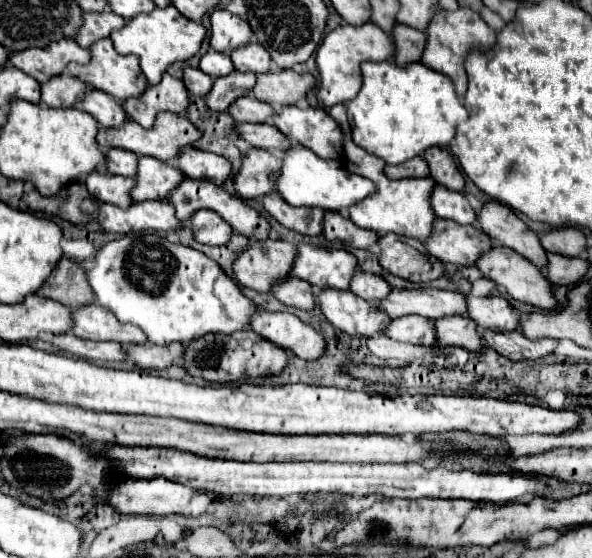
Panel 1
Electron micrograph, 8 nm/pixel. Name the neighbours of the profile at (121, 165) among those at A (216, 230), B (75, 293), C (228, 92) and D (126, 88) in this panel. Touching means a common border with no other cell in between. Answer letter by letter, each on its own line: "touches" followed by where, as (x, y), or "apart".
A: apart
B: apart
C: apart
D: apart

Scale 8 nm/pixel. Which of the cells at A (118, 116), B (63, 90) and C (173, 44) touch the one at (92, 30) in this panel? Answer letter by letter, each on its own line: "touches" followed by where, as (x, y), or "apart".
A: apart
B: apart
C: touches (117, 28)

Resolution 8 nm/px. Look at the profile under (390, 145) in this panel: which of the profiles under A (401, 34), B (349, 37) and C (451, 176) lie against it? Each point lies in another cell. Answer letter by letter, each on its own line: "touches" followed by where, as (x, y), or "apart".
A: touches (404, 65)
B: touches (360, 74)
C: touches (433, 146)

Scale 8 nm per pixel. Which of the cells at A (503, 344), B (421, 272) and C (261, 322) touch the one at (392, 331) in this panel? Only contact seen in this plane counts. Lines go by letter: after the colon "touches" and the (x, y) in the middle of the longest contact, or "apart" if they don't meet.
A: apart
B: apart
C: apart

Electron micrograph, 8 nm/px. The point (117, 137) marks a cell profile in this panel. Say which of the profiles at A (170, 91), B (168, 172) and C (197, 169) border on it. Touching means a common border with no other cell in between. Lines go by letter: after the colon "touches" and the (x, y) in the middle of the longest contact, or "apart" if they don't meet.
A: touches (154, 120)
B: touches (155, 158)
C: touches (179, 150)

